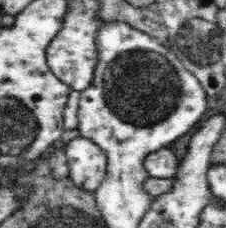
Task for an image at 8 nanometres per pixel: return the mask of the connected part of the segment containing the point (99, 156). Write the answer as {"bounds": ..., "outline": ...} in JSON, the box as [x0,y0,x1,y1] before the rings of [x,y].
{"bounds":[64,137,106,193],"outline":[[[76,137],[64,148],[72,183],[94,193],[106,175],[106,156],[92,140]]]}

